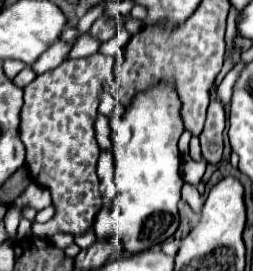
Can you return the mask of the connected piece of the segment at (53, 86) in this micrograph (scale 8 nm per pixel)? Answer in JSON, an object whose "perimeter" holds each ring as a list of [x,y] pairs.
{"perimeter":[[[92,54],[78,60],[66,60],[58,68],[36,76],[32,84],[24,88],[24,106],[20,112],[20,140],[26,148],[26,166],[32,178],[52,192],[52,202],[56,206],[56,216],[46,224],[32,224],[32,234],[50,240],[56,232],[82,234],[90,230],[96,214],[102,208],[102,194],[98,192],[96,162],[100,148],[94,146],[94,120],[98,114],[98,94],[100,84],[114,74],[114,58]]]}

